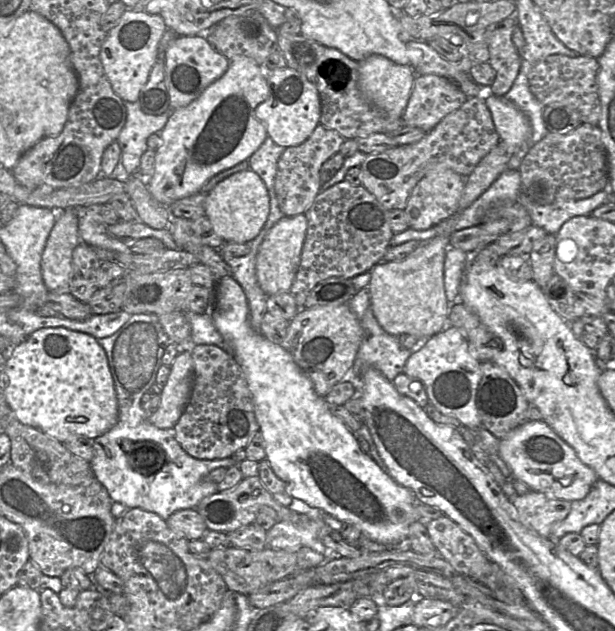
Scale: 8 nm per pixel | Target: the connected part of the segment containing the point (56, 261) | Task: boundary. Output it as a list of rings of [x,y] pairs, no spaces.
[[[75,207],[51,208],[55,225],[45,245],[41,272],[49,292],[68,293],[72,276],[72,254],[81,242]]]

